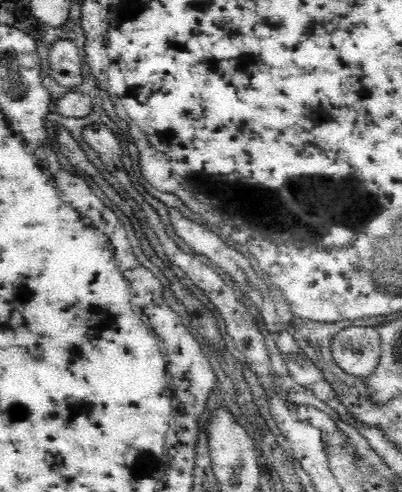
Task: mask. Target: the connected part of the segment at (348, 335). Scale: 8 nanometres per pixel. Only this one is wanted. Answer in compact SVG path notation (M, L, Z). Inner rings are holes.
M350 326L338 331L329 346L334 362L350 376L366 378L376 368L380 356L378 330L370 326Z

